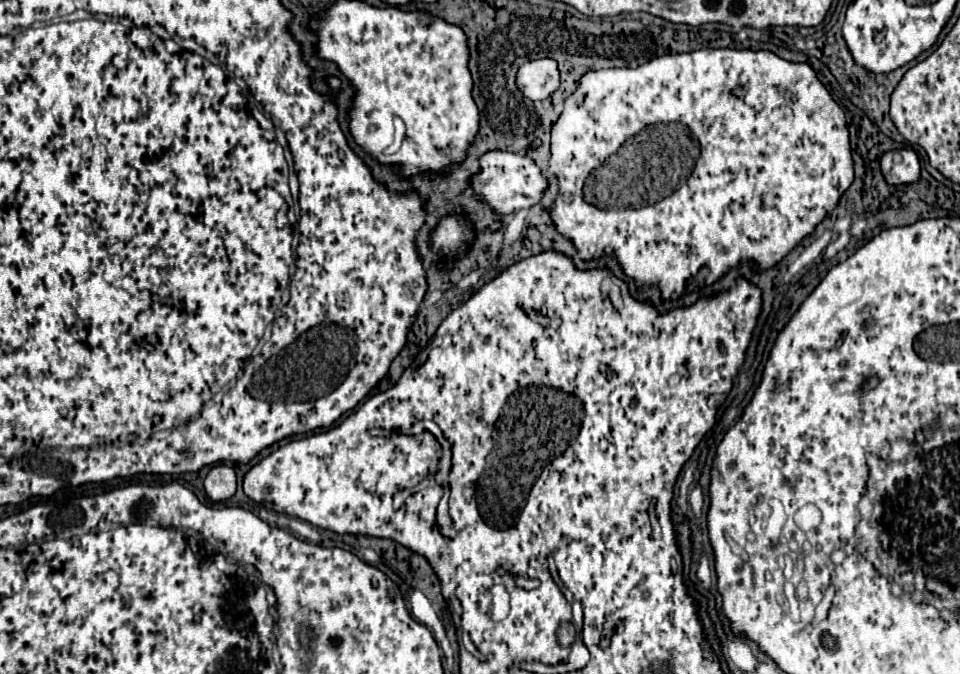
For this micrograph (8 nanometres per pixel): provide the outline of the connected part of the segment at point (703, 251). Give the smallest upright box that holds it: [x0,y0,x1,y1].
[548,49,854,301]

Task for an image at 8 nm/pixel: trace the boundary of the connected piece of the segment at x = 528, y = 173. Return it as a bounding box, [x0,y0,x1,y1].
[470,149,548,215]

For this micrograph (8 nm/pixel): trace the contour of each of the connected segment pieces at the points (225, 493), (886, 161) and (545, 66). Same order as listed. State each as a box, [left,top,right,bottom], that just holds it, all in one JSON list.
[[204,465,236,501],[880,149,920,185],[516,59,560,101]]

